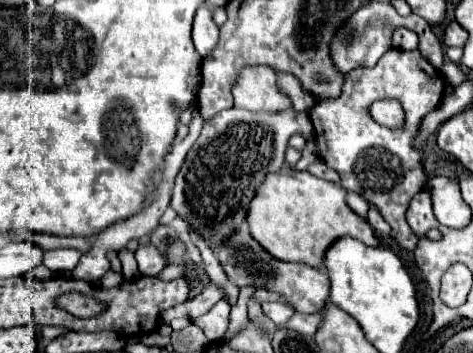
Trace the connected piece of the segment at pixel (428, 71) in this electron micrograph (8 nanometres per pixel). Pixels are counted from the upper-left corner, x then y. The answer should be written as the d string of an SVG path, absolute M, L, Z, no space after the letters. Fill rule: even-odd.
M389 49L377 61L375 67L345 73L345 87L341 89L341 95L337 99L321 99L321 103L315 103L315 107L309 111L313 127L315 127L319 157L341 175L341 185L347 191L359 193L361 197L365 197L369 203L373 203L381 211L381 215L385 217L385 221L393 229L391 237L407 251L415 249L417 237L405 221L405 211L407 211L413 195L417 191L421 191L425 185L425 173L421 167L421 153L411 149L411 139L417 133L421 117L437 107L443 93L445 93L445 79L439 75L439 71L435 67L431 67L421 57L421 53L417 49L415 51ZM379 99L397 99L401 103L401 107L405 111L405 123L401 129L383 127L369 117L369 107Z

